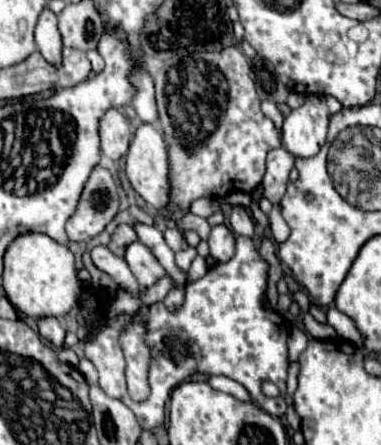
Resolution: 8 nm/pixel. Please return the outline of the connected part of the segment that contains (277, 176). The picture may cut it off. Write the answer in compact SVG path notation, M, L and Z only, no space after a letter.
M280 146L278 150L270 150L262 184L264 184L264 196L272 204L280 204L286 192L288 174L292 168L294 168L294 156L284 146Z

